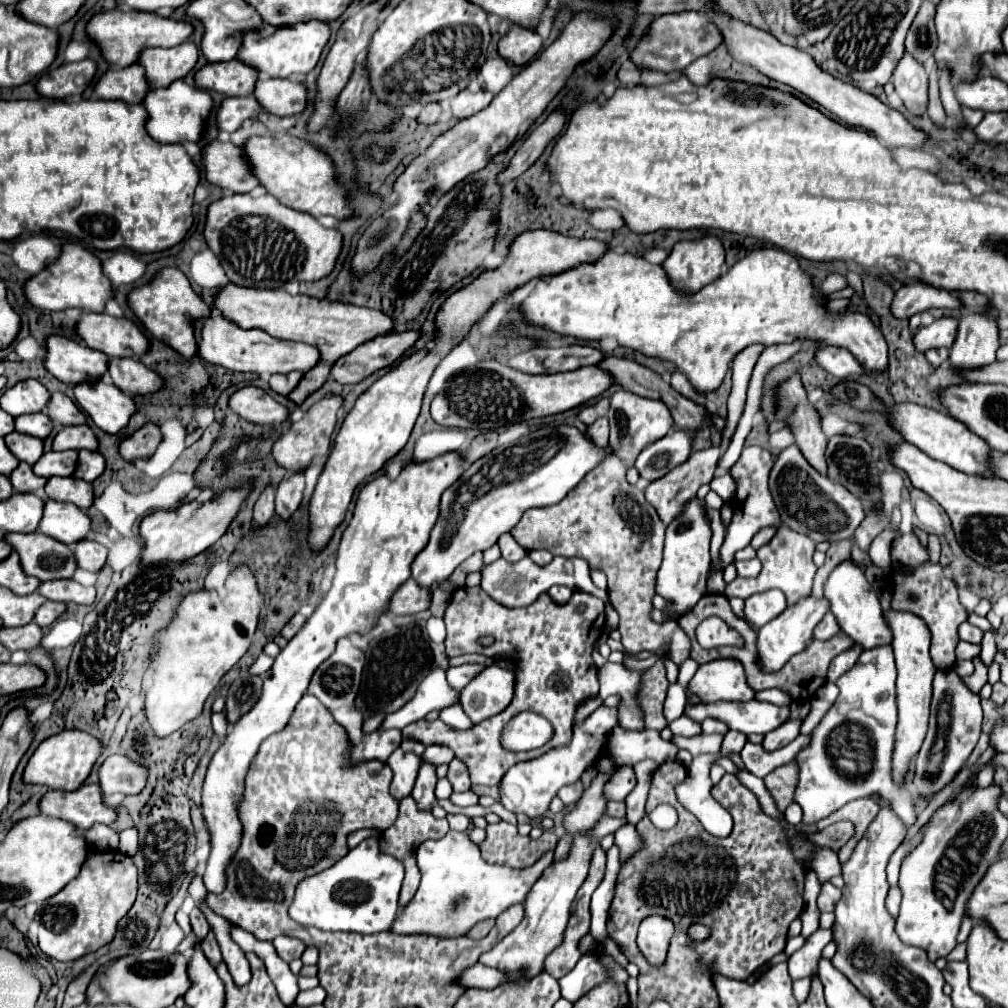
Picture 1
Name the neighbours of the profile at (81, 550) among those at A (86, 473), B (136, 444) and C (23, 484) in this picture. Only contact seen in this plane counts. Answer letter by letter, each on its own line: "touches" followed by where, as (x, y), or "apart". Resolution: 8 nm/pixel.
A: apart
B: apart
C: apart

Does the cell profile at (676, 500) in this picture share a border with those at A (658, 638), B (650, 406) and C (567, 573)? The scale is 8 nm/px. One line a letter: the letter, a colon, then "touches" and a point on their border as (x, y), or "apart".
A: touches (654, 509)
B: apart
C: apart

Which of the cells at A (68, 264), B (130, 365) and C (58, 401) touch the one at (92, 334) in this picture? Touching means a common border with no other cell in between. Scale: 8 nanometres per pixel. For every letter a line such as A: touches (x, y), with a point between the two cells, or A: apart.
A: touches (93, 311)
B: touches (123, 357)
C: apart

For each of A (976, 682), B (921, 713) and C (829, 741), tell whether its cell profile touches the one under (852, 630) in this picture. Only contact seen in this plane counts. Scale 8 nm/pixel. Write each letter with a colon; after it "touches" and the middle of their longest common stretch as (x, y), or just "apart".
A: apart
B: touches (888, 627)
C: touches (876, 646)

